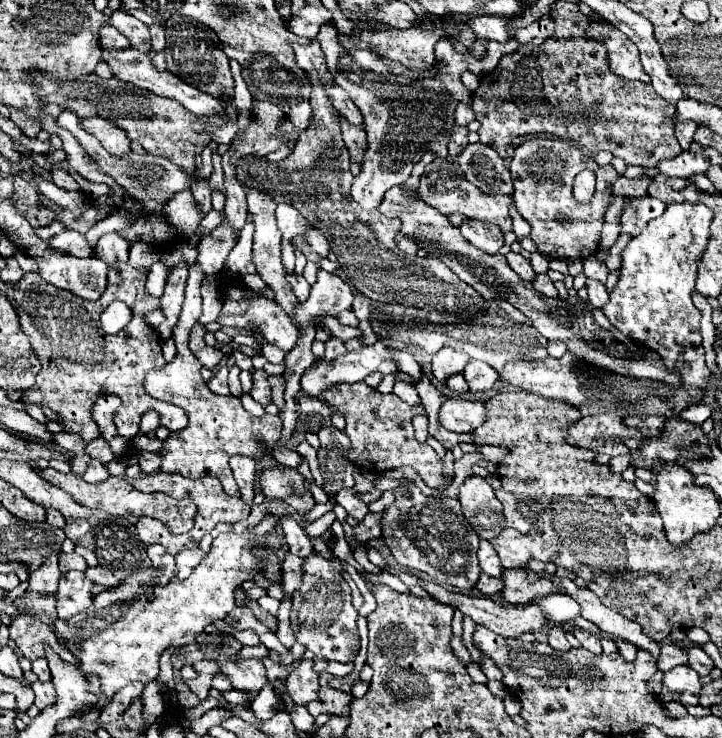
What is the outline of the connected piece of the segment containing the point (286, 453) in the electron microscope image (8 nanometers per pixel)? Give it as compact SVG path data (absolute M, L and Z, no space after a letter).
M276 446L272 452L270 452L272 458L276 458L282 466L288 466L288 468L298 468L300 462L302 462L302 456L294 450L288 450L284 446Z

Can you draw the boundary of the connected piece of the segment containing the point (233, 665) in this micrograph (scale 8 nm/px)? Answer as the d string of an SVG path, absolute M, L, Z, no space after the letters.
M222 638L218 642L220 646L220 654L218 654L218 664L220 664L220 672L228 678L230 686L234 690L242 690L248 694L246 706L250 706L250 702L258 696L258 692L268 684L266 678L266 668L262 664L260 658L248 658L248 660L240 660L240 662L232 662L232 656L240 654L242 644L236 638Z

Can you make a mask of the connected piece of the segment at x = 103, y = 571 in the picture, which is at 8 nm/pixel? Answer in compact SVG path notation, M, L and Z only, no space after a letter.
M106 566L88 568L88 570L86 570L86 576L88 576L88 580L92 580L94 584L100 584L100 586L104 586L104 588L116 588L116 586L122 584L122 582L110 572L110 568L106 568Z

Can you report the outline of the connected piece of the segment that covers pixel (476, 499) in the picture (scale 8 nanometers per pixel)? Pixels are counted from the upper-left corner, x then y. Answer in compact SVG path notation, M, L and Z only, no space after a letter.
M470 476L458 488L458 500L462 504L462 512L466 520L472 524L474 532L484 538L492 540L498 536L506 522L502 514L502 504L494 496L492 488L480 476Z

